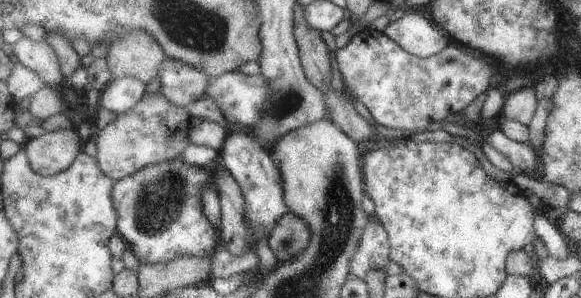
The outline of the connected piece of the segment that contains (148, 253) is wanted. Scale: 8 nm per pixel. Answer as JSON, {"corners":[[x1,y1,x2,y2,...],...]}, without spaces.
{"corners":[[159,162,149,164,133,175,113,182,112,197,118,210,118,233,127,241,130,250,142,263,162,264,181,256,211,258,220,245,221,235,205,215,202,195,206,188,215,189,215,172,205,166]]}

